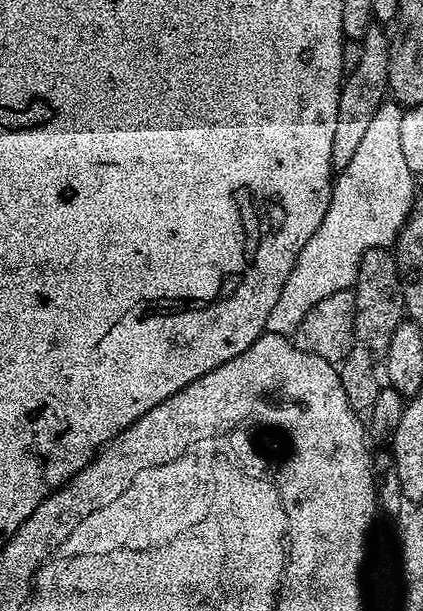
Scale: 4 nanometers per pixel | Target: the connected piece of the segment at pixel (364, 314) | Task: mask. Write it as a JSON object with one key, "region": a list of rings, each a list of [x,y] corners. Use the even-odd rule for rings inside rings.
{"region":[[[373,248],[360,258],[358,278],[352,289],[354,294],[354,339],[361,347],[373,352],[375,357],[385,357],[392,334],[406,316],[402,283],[398,277],[398,267],[390,248]]]}

